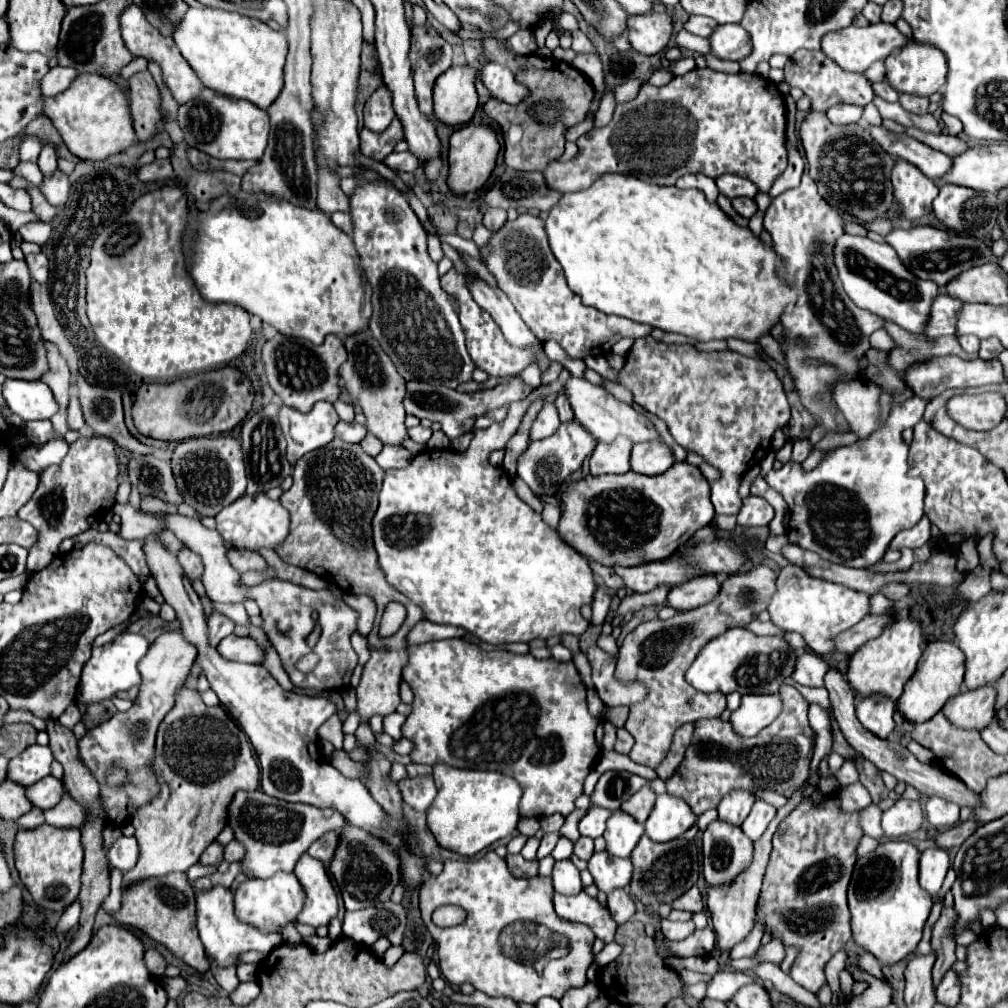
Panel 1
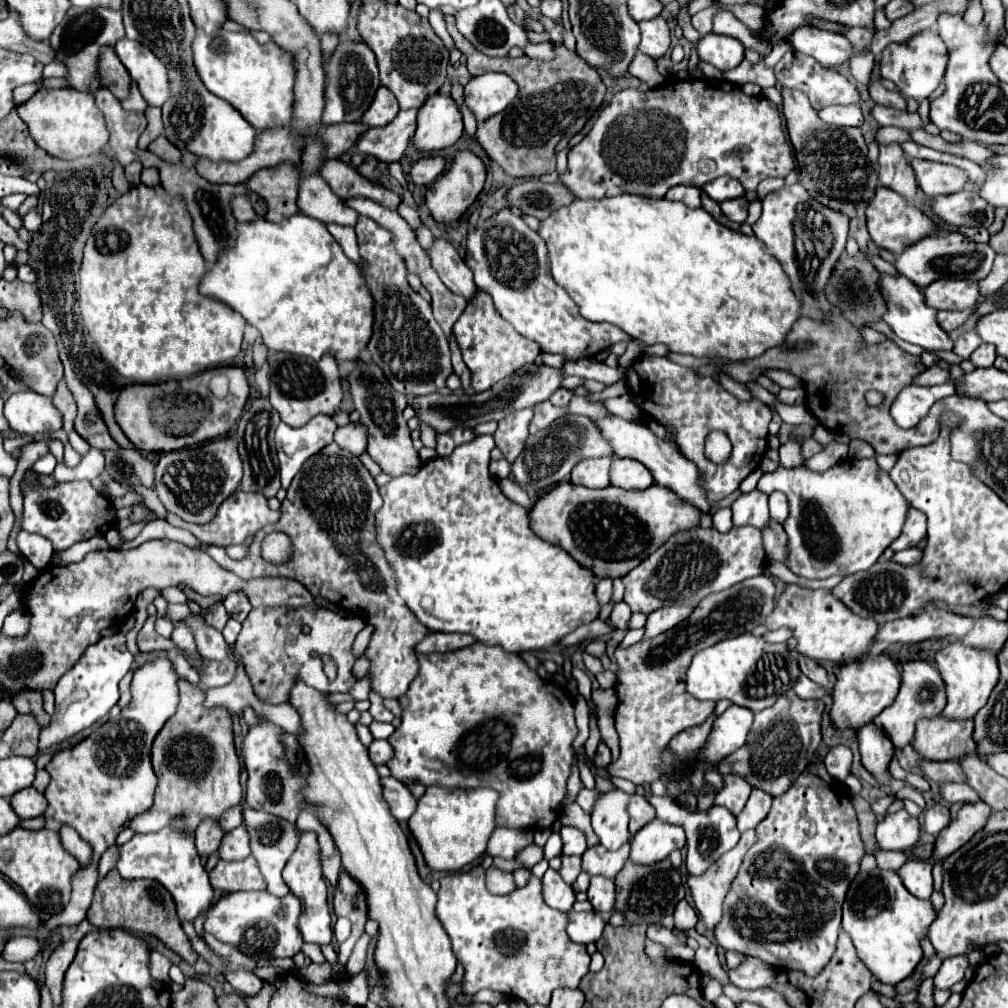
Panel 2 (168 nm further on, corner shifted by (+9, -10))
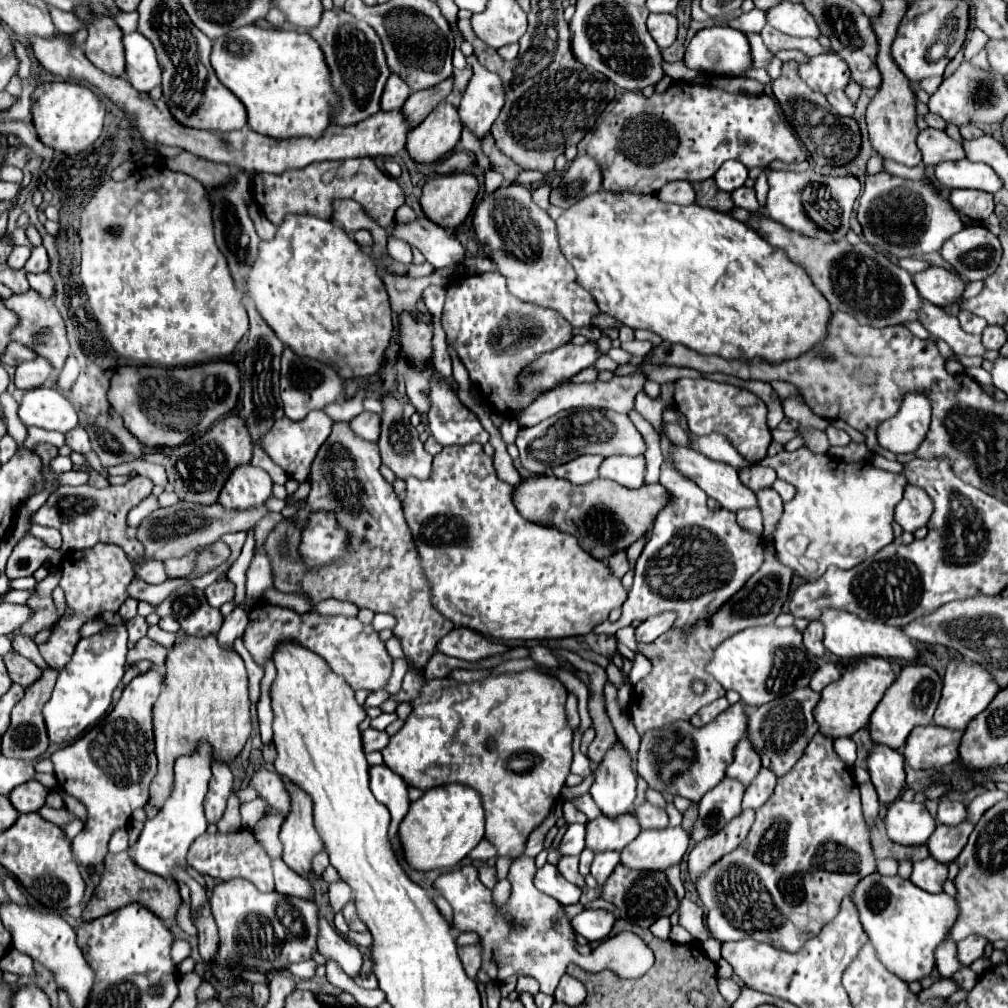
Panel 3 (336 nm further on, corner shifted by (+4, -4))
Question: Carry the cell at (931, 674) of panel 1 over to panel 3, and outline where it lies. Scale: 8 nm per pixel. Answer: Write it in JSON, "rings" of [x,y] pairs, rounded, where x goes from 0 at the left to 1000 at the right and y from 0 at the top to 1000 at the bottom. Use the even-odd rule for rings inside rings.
{"rings":[[[913,658],[895,662],[893,670],[885,678],[885,682],[877,688],[875,695],[871,697],[871,701],[867,703],[863,711],[863,719],[861,719],[863,733],[867,737],[881,739],[885,743],[893,743],[899,737],[899,731],[903,729],[907,721],[925,717],[925,709],[933,695],[933,686],[935,686],[935,674],[931,672],[931,668],[925,662],[913,660]]]}

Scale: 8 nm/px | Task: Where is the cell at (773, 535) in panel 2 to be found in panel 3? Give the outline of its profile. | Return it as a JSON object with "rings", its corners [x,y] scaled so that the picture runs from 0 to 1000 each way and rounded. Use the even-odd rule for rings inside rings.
{"rings":[[[766,483],[754,485],[754,489],[750,489],[750,493],[752,493],[752,499],[754,499],[754,507],[758,511],[758,535],[762,539],[766,539],[766,527],[768,527],[768,523],[770,523],[774,511],[776,511],[778,499]]]}

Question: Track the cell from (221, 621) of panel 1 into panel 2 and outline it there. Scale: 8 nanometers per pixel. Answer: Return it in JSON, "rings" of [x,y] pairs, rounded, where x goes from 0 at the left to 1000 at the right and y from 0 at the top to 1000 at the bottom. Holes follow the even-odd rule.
{"rings":[[[215,600],[215,602],[203,612],[203,618],[205,618],[207,622],[213,622],[215,626],[221,626],[225,614],[227,614],[227,612],[225,612],[225,608],[223,608],[223,602],[221,602],[221,600]]]}

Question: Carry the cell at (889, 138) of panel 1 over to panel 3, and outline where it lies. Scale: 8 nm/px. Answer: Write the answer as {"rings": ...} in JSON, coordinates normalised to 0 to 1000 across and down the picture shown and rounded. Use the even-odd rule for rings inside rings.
{"rings":[[[960,158],[929,164],[927,176],[931,184],[938,188],[972,188],[978,191],[988,191],[994,188],[994,180],[986,168],[976,162],[964,162]]]}

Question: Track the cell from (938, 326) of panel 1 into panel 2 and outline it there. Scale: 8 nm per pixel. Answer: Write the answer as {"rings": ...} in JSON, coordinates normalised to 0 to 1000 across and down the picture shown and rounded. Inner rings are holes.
{"rings":[[[967,303],[965,307],[961,307],[961,309],[959,309],[959,307],[957,307],[957,309],[932,309],[932,311],[930,311],[930,320],[941,330],[941,328],[953,324],[967,307],[969,307],[969,303]]]}

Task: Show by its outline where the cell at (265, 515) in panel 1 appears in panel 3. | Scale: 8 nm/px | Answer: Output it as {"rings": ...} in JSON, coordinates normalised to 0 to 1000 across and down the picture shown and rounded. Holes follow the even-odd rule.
{"rings":[[[238,461],[234,469],[226,475],[226,481],[218,487],[216,499],[224,505],[248,505],[260,501],[270,491],[270,475],[262,465],[246,461]]]}

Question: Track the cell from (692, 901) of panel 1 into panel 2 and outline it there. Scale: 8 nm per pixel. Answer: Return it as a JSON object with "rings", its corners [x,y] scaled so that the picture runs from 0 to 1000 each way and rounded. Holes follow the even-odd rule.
{"rings":[[[678,892],[678,894],[674,894],[674,900],[670,900],[668,912],[670,912],[670,918],[672,918],[672,920],[676,920],[676,922],[686,922],[686,920],[689,920],[689,916],[691,916],[691,906],[689,906],[689,902]]]}

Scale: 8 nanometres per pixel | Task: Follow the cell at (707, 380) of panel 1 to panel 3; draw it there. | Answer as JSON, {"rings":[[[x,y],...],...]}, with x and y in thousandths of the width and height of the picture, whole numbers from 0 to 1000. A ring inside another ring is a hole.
{"rings":[[[675,376],[671,378],[669,400],[673,408],[681,414],[687,432],[696,434],[704,430],[714,430],[722,434],[728,445],[734,447],[734,451],[744,459],[752,459],[760,453],[762,443],[766,439],[766,430],[760,422],[762,406],[760,400],[748,390],[722,380],[710,380],[702,376]]]}

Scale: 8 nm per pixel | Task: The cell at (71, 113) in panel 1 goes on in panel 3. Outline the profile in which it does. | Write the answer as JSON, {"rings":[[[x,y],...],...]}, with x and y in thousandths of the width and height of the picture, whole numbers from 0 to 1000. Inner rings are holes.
{"rings":[[[52,80],[36,86],[32,94],[32,122],[40,140],[56,150],[83,150],[101,132],[103,102],[85,84],[73,80]]]}

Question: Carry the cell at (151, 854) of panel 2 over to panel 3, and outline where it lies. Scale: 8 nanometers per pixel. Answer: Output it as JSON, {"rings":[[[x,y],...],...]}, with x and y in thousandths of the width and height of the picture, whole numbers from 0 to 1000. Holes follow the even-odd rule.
{"rings":[[[196,739],[194,747],[190,747],[188,751],[175,751],[173,779],[171,779],[171,787],[167,789],[167,795],[163,795],[161,803],[151,814],[145,814],[137,836],[133,838],[133,842],[127,844],[137,860],[149,866],[157,866],[161,870],[169,870],[169,862],[173,858],[185,860],[185,846],[190,834],[196,828],[200,828],[206,818],[202,811],[200,795],[206,785],[206,775],[210,771],[208,767],[210,755],[206,755],[208,745],[210,743],[206,743],[206,739]]]}

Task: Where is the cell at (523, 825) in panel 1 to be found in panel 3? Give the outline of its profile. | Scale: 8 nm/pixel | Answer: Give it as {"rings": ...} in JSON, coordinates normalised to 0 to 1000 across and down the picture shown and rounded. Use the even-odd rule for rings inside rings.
{"rings":[[[480,832],[476,838],[472,838],[472,840],[468,842],[468,846],[466,846],[464,850],[466,850],[468,854],[484,854],[486,850],[492,850],[492,840]]]}

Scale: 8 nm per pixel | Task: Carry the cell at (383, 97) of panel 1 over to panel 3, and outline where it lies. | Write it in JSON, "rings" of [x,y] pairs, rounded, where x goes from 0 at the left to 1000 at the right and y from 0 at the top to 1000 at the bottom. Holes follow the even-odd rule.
{"rings":[[[389,72],[385,76],[385,82],[379,92],[379,108],[381,110],[397,108],[403,102],[403,98],[407,96],[407,92],[409,92],[409,88],[405,86],[405,82],[395,72]]]}

